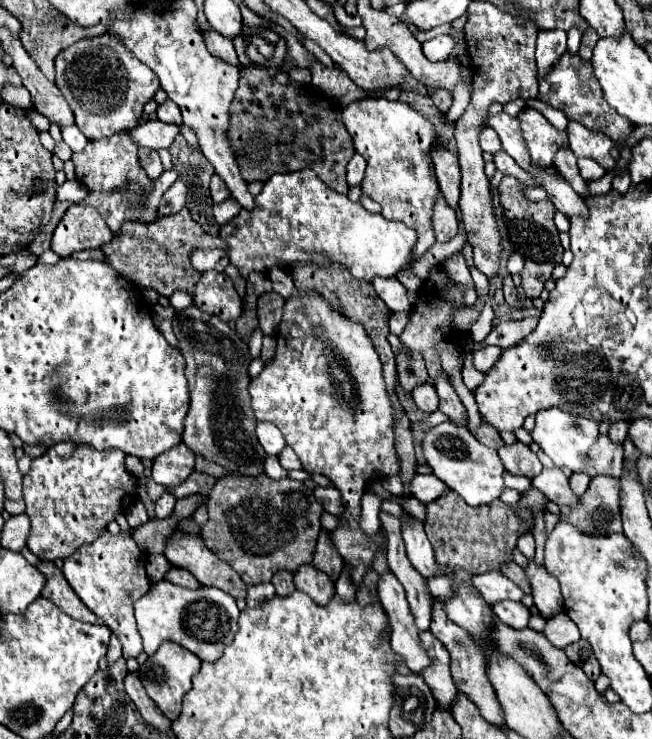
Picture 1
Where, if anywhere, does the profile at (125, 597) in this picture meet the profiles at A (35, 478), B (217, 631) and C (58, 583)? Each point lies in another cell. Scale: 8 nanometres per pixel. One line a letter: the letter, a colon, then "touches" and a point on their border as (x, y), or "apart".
A: touches (84, 544)
B: touches (135, 617)
C: touches (80, 598)

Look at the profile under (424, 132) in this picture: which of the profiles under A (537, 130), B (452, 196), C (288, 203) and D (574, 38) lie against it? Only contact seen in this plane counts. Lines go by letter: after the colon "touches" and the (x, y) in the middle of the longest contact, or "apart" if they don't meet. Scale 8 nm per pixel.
A: apart
B: touches (433, 167)
C: touches (412, 246)
D: apart

